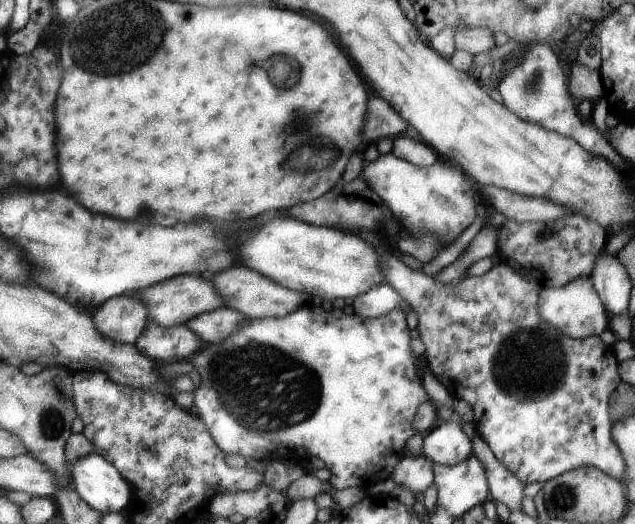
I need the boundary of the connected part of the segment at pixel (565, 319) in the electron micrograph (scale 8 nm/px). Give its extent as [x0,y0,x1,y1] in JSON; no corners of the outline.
[539,277,608,339]

